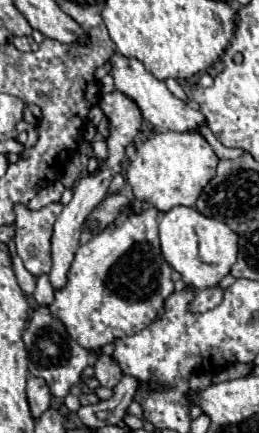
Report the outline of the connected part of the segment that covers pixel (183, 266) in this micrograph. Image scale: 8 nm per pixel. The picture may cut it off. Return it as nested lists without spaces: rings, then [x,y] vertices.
[[[173,207],[171,211],[163,213],[159,219],[159,235],[165,261],[187,285],[195,289],[215,287],[237,259],[237,233],[233,233],[221,221],[201,215],[193,207]]]

